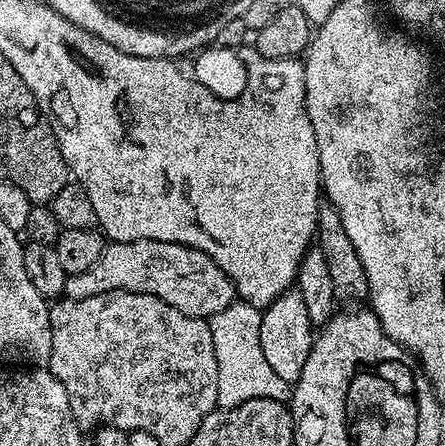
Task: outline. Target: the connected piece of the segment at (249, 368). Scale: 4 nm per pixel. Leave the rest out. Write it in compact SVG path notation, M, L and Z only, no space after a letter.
M236 300L228 308L224 308L224 312L209 319L212 344L218 361L219 407L239 406L257 398L289 403L292 397L291 383L280 380L280 376L276 376L276 372L268 368L268 360L264 360L264 352L260 348L261 319L262 310L259 307L241 300Z

